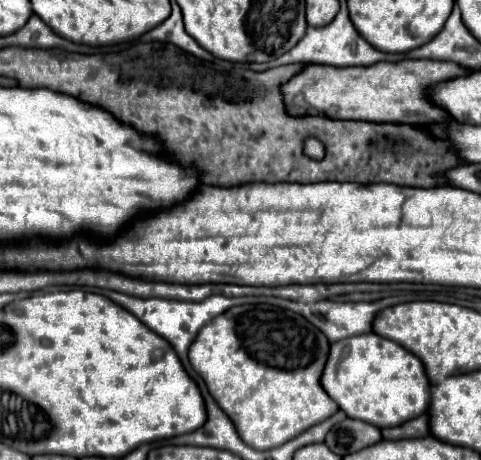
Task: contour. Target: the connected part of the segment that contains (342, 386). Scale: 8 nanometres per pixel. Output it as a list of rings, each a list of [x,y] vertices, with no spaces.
[[[374,332],[332,342],[320,384],[348,418],[376,424],[378,428],[402,424],[428,410],[430,384],[420,358]]]

